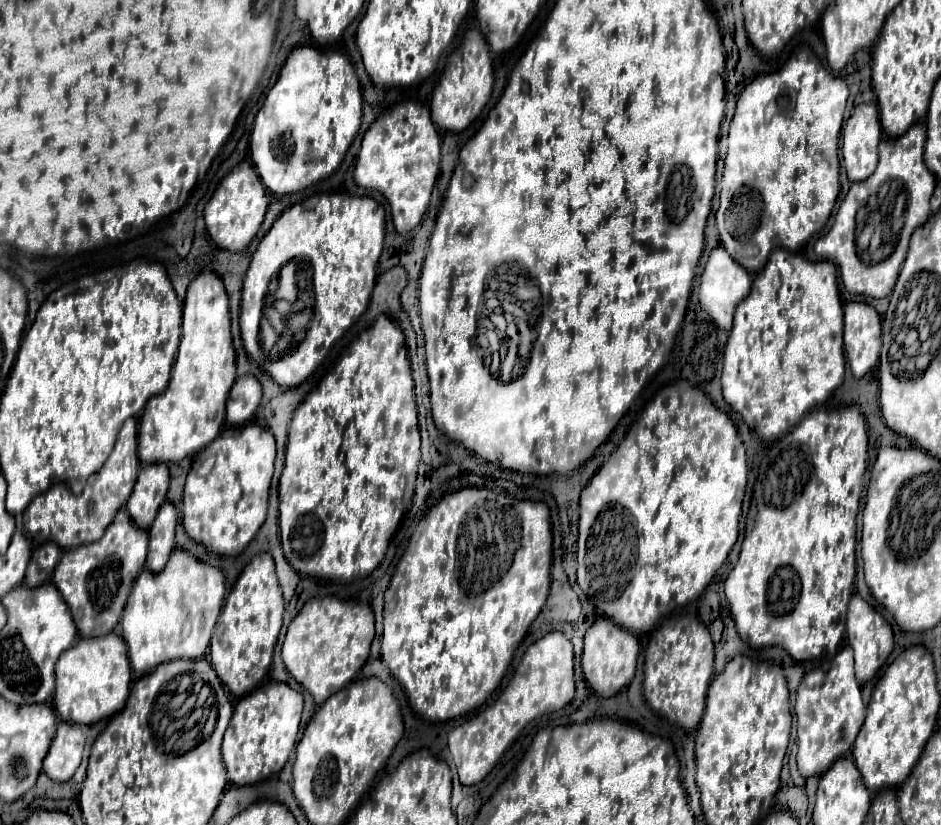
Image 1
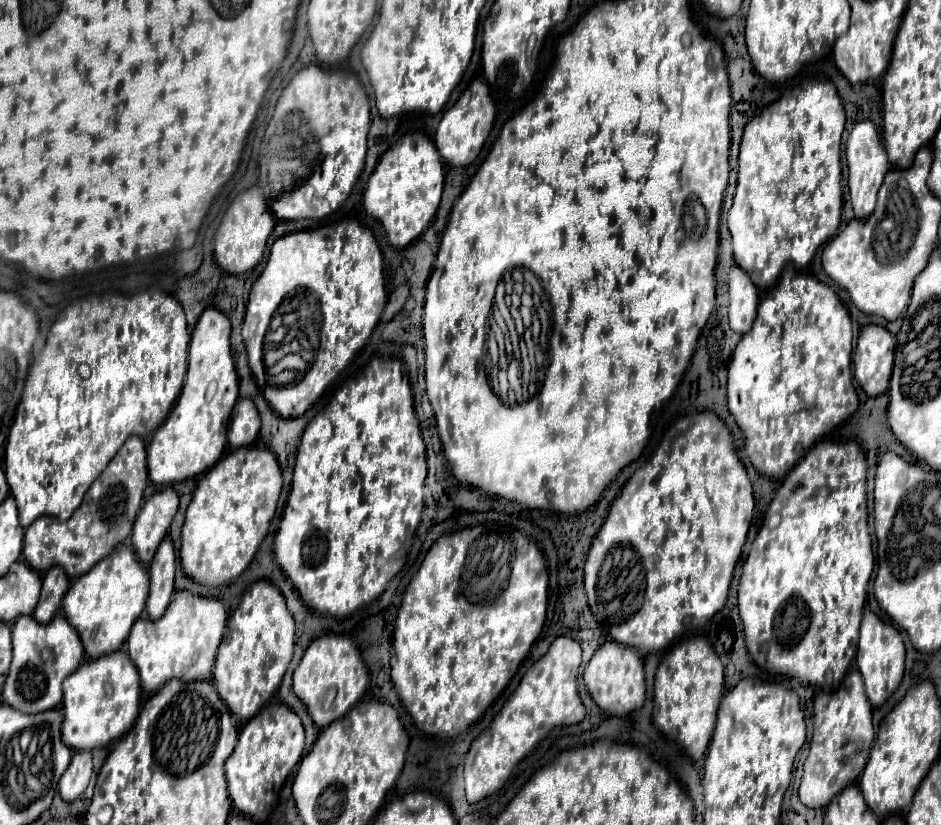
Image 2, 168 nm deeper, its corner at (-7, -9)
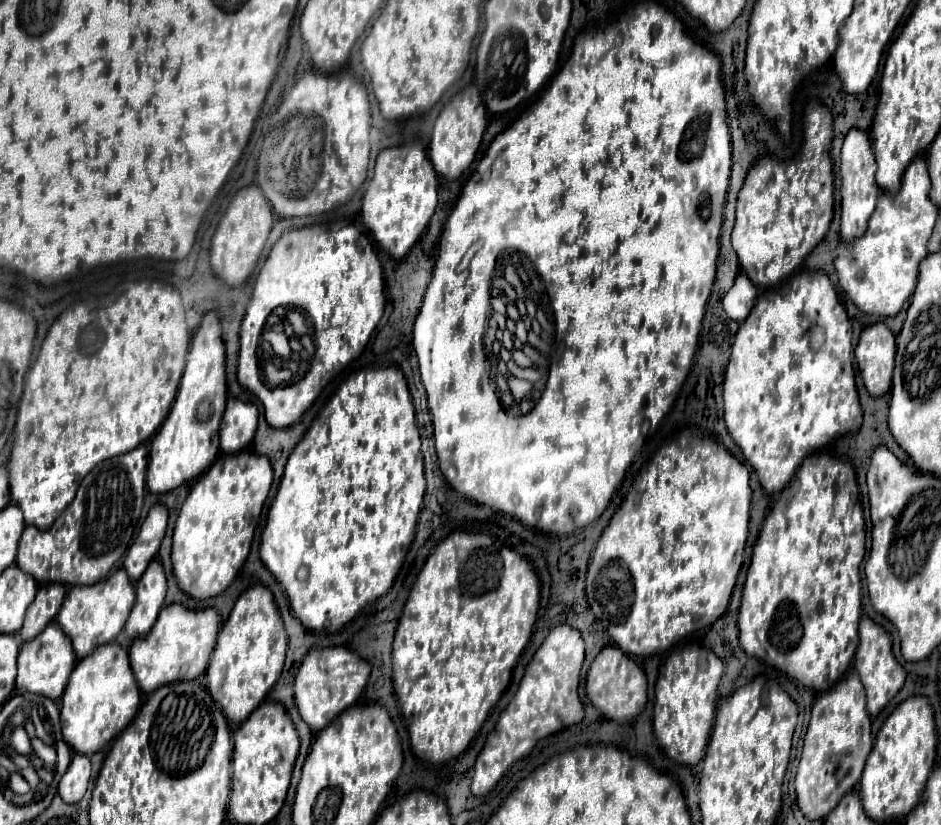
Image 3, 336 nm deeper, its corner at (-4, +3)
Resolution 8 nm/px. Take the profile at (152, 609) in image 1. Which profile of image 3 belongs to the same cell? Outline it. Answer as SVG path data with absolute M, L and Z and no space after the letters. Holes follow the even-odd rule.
M167 606L161 610L155 626L145 638L137 638L131 644L129 660L135 672L137 684L145 694L155 692L163 684L171 684L175 680L195 680L199 678L211 652L217 642L219 632L219 614L213 608L207 610L187 610L185 606Z

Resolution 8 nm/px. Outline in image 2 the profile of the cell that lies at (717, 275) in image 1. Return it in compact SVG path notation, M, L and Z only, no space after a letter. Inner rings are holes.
M734 266L728 274L728 320L730 328L738 334L746 334L756 316L758 290L754 288L750 276L742 268Z

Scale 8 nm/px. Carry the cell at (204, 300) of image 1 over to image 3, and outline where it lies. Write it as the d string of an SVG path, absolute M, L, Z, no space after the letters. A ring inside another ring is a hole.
M205 318L191 342L187 368L169 416L151 440L147 488L153 494L167 494L185 482L197 480L219 456L219 424L227 402L225 344L219 320Z

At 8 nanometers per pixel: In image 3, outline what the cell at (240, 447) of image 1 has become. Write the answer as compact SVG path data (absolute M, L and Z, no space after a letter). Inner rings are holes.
M251 450L223 454L193 484L173 530L171 562L179 590L193 600L223 594L241 570L273 480L271 464Z

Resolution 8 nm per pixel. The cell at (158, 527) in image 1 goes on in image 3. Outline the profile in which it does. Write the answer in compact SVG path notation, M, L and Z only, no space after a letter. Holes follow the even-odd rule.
M153 560L147 572L137 582L137 598L135 598L131 616L127 618L127 628L125 628L129 642L145 636L153 628L159 616L159 610L163 608L165 590L167 590L165 572L159 560Z

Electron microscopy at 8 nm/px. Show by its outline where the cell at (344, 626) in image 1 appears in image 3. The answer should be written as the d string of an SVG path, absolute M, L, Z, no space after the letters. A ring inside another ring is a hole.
M335 646L325 650L311 650L301 662L299 674L295 678L295 702L303 722L307 722L313 732L321 732L327 724L331 724L331 720L335 720L335 716L339 716L359 700L369 674L369 662L347 648Z

